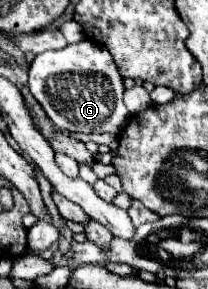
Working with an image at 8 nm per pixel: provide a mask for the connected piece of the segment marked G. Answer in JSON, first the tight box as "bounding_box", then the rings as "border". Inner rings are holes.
{"bounding_box":[29,40,129,135],"border":[[[91,40],[35,55],[29,69],[29,89],[59,131],[119,135],[129,123],[129,111],[123,103],[123,77],[109,51]]]}

